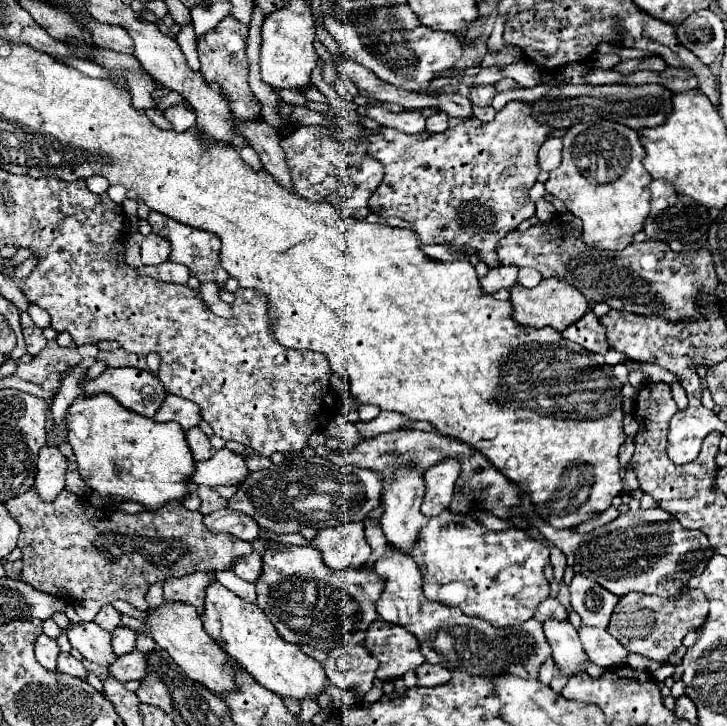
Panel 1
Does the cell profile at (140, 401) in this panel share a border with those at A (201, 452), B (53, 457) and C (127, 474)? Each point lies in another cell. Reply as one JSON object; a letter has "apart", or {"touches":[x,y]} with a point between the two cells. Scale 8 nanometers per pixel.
{"A":"apart","B":"apart","C":{"touches":[118,403]}}

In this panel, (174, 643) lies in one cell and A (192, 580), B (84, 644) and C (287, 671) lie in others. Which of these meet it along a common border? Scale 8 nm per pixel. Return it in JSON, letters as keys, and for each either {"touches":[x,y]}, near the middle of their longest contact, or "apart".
{"A":{"touches":[186,602]},"B":"apart","C":{"touches":[216,642]}}

